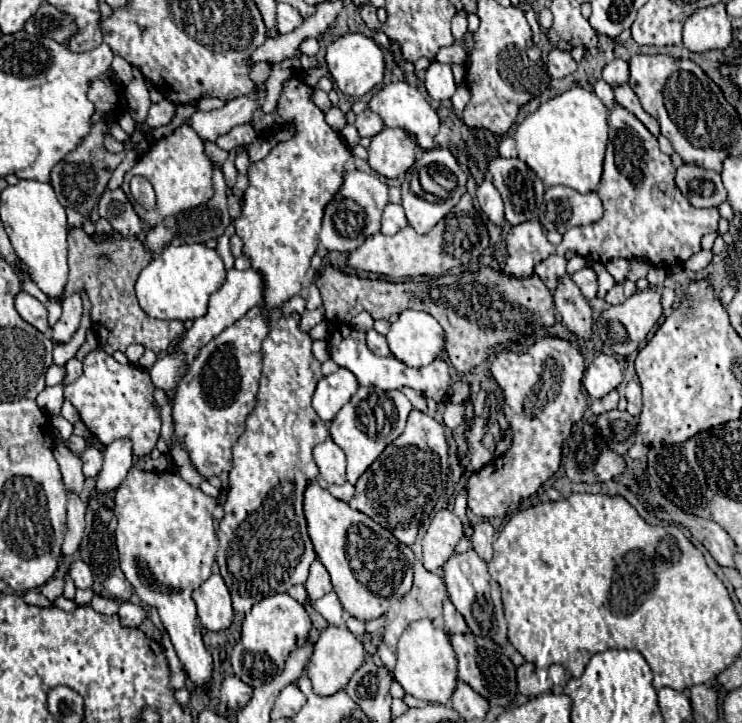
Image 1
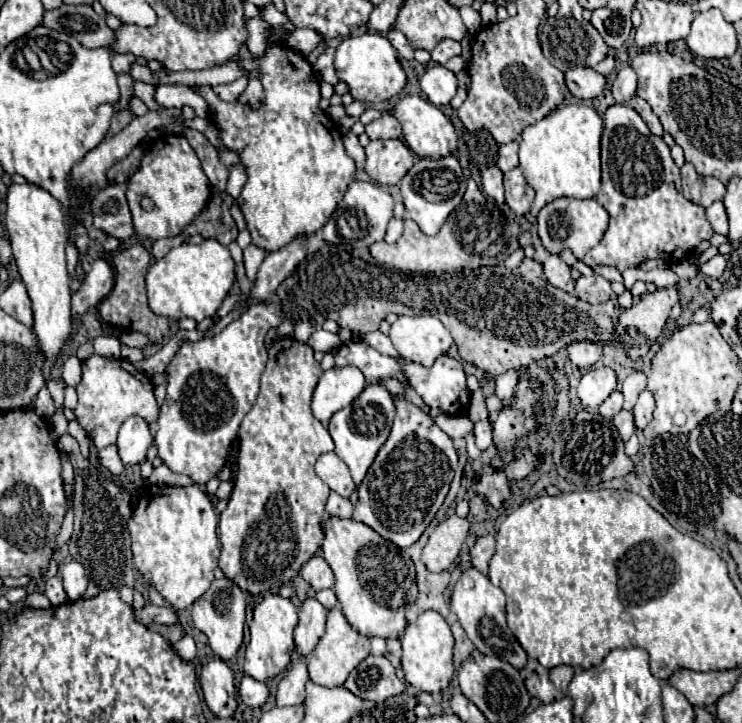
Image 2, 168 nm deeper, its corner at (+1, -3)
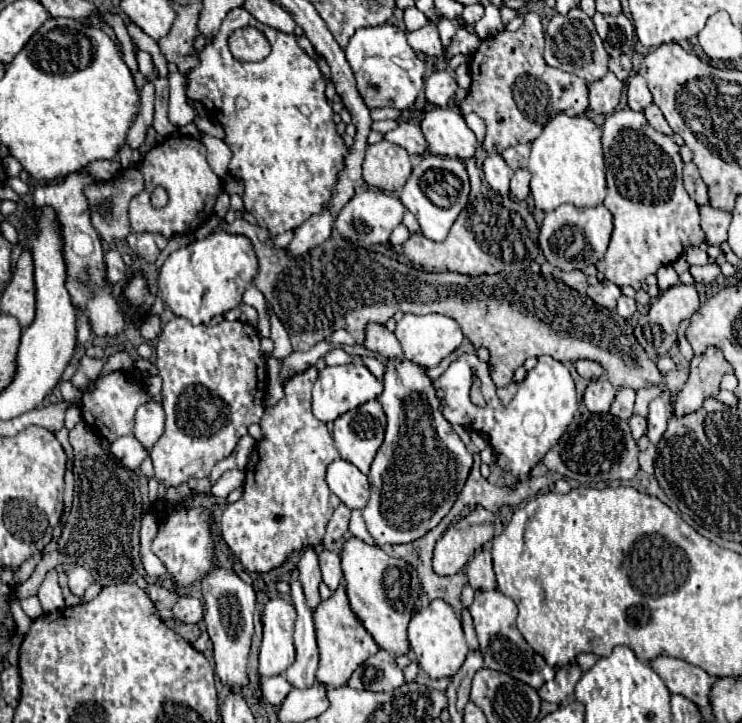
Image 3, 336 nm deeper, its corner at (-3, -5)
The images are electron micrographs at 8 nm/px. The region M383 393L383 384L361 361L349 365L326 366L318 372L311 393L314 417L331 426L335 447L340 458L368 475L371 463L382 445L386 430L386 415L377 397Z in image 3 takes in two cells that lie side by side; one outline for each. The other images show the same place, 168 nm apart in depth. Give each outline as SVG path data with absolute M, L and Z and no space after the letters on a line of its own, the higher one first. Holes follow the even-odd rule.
M354 361L349 365L326 366L318 372L317 381L311 393L311 409L314 417L332 426L334 420L347 411L357 409L365 402L380 397L383 393L383 384L374 376L361 361Z
M377 399L365 402L357 409L347 411L337 417L331 426L331 435L333 435L340 458L349 461L364 475L368 475L378 448L383 443L386 423L386 415Z

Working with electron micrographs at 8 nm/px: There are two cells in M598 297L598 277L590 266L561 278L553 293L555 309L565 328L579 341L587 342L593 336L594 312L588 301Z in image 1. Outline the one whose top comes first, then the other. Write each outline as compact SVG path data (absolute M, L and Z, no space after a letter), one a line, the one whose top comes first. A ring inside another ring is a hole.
M585 266L570 277L573 283L579 287L587 301L598 297L598 277L592 267Z
M568 275L561 278L553 293L555 309L562 317L565 328L579 341L587 342L593 336L594 312L583 296L579 287L573 283Z

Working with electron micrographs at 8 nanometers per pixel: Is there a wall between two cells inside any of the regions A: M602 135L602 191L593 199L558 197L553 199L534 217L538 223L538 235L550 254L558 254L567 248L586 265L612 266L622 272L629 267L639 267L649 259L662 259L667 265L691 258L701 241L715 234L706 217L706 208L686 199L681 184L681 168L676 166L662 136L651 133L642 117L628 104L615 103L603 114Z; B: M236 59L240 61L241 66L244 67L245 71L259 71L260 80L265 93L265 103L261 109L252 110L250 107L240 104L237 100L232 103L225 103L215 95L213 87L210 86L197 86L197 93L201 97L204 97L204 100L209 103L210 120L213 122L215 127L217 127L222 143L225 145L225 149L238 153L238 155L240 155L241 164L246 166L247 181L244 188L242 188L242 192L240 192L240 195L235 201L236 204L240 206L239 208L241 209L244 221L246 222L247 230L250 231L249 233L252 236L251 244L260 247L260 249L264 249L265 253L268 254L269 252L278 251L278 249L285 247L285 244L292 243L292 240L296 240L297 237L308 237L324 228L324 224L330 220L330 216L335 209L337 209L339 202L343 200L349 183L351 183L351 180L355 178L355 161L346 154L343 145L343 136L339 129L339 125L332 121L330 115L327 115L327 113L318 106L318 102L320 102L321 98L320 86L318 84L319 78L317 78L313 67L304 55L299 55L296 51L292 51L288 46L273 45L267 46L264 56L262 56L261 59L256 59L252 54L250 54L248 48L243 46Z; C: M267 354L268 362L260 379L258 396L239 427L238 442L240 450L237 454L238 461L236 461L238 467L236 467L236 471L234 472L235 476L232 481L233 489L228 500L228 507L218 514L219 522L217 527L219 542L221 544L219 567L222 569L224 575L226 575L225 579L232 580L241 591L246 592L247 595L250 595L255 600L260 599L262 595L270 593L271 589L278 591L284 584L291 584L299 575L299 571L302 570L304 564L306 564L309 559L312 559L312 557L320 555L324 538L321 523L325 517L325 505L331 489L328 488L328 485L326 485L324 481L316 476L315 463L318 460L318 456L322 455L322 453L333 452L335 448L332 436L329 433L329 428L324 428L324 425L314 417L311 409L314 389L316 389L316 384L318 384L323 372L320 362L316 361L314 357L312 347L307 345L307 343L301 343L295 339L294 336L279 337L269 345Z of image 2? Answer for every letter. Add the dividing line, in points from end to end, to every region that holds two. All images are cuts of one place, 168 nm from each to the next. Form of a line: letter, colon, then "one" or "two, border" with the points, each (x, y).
A: two, border (595, 200), (606, 211), (608, 223), (601, 238), (585, 253), (584, 257)
B: one
C: one

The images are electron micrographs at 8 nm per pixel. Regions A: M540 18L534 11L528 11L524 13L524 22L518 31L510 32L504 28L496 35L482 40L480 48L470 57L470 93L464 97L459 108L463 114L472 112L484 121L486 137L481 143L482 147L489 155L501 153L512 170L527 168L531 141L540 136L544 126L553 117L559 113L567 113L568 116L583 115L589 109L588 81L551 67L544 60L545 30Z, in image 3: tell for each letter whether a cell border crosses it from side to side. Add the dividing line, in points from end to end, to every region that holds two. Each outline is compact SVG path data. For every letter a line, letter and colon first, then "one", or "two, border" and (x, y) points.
A: two, border (530, 144), (514, 144), (501, 153)

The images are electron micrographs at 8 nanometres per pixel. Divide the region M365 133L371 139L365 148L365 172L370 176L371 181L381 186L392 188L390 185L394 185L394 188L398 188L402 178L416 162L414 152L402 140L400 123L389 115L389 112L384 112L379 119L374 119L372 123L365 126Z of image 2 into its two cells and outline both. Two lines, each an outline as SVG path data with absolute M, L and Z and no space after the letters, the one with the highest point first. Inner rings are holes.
M384 112L379 119L365 126L365 133L371 140L377 139L402 139L400 123L396 118Z
M402 139L371 140L365 148L365 157L365 172L370 176L371 181L388 188L392 188L390 185L398 188L402 178L406 176L406 173L410 171L410 168L416 162L414 152L407 147L407 144Z

